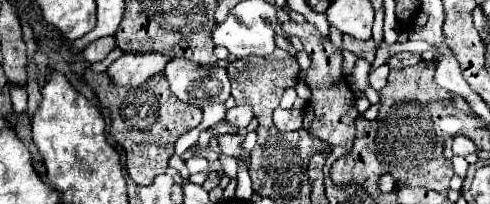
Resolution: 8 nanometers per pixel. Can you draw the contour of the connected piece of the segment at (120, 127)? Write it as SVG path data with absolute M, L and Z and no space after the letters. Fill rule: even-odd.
M86 69L86 79L100 99L100 105L108 109L112 119L110 135L122 147L126 155L128 175L136 185L150 185L154 177L162 175L168 167L168 159L174 153L174 141L186 131L198 127L202 119L202 109L180 101L168 87L162 73L150 77L140 87L118 87L110 83L106 73L94 73Z

